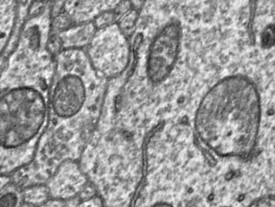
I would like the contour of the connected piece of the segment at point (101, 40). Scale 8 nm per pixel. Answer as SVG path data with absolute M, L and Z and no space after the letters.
M116 21L97 29L85 50L93 67L108 79L120 74L129 62L128 38Z

